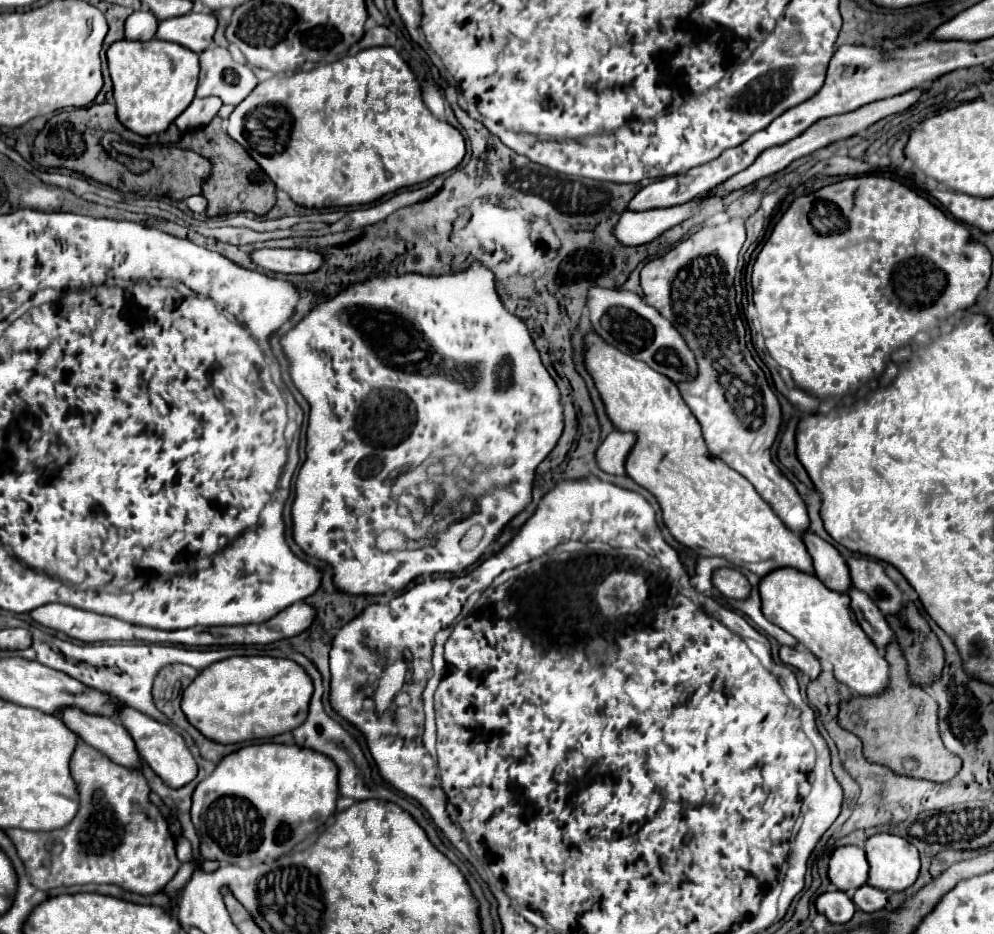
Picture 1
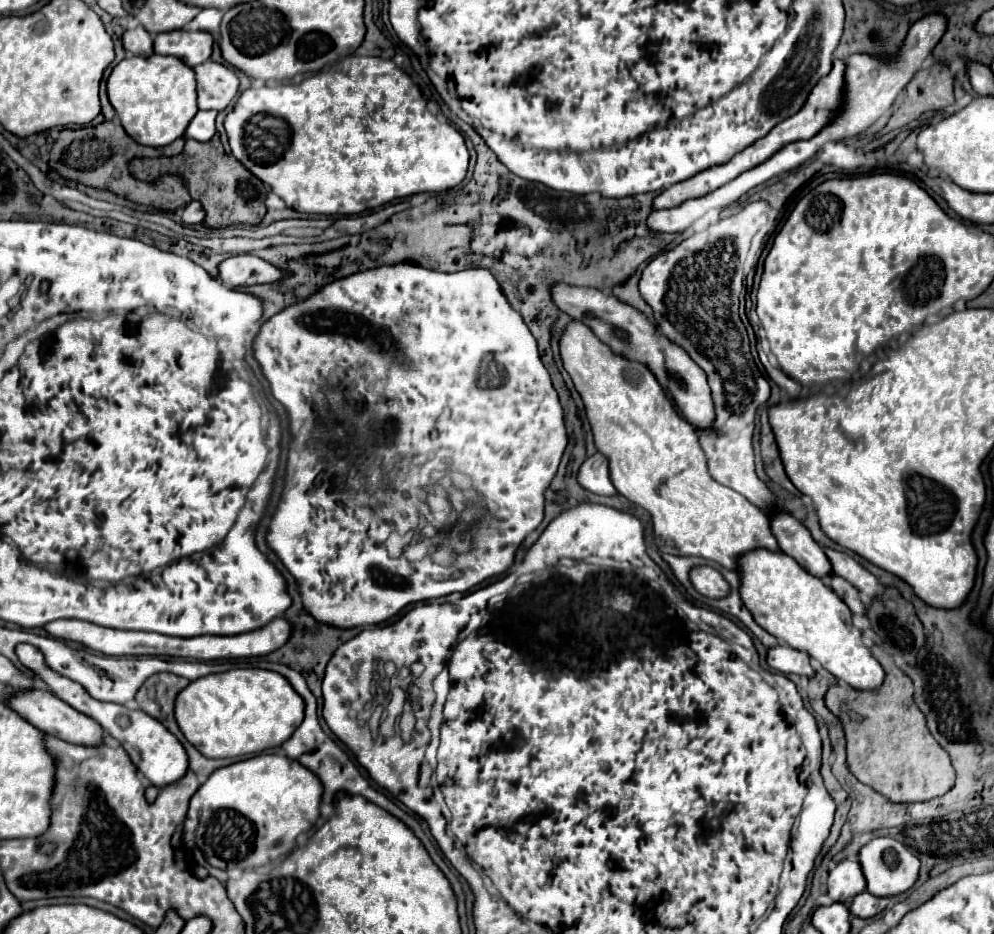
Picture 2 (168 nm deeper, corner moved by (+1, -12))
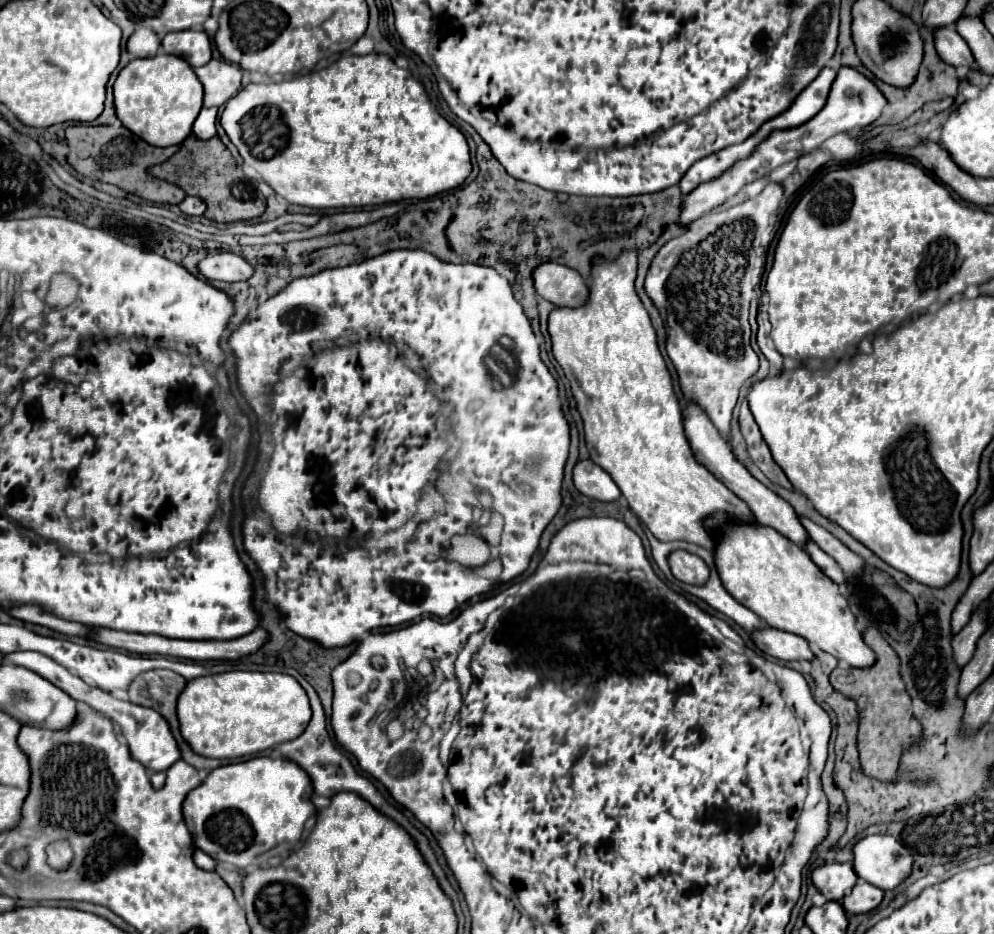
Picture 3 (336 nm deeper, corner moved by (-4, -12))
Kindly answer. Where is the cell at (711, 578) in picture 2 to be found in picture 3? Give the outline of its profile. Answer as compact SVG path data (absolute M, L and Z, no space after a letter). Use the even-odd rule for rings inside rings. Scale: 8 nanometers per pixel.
M676 550L670 554L670 568L672 568L672 574L680 580L680 582L686 582L686 584L692 584L692 586L698 586L702 582L708 582L708 574L710 574L710 568L706 566L706 562L690 552L684 552L684 550Z

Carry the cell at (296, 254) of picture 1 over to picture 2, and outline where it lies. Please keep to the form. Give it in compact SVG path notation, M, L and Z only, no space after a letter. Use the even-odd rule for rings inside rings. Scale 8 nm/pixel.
M239 254L223 260L219 266L219 280L229 286L252 286L267 284L283 278L283 272L275 266L269 266L269 262L263 262L257 256L251 254Z

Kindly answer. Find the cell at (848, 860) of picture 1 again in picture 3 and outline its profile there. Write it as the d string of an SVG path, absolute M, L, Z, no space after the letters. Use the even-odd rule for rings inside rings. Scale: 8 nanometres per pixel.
M834 862L816 868L812 872L812 882L828 900L842 902L842 898L858 882L858 874L854 872L852 862Z

